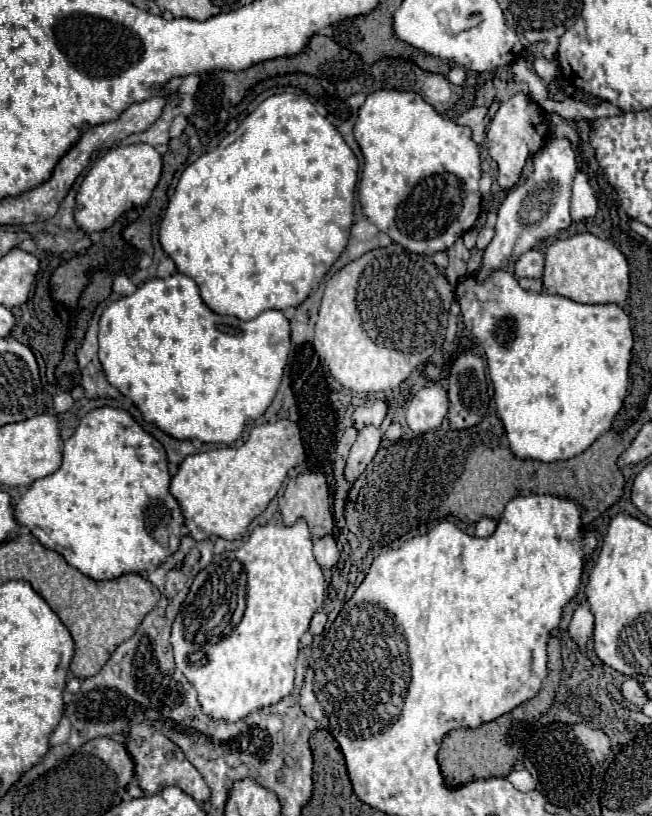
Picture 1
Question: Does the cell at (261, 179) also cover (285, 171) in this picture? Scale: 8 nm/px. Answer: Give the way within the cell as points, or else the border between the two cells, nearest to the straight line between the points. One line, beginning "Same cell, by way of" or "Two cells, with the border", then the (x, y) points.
Same cell, by way of (272, 158)

